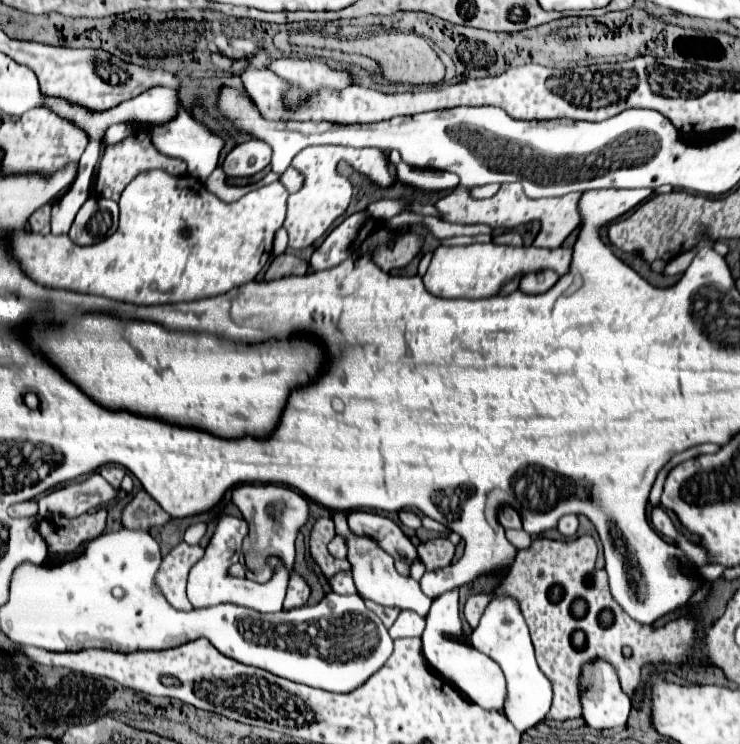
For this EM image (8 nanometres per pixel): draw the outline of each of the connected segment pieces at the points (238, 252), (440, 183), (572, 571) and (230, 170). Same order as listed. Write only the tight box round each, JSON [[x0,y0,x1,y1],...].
[[7,170,287,306],[389,150,457,192],[495,536,697,720],[221,140,271,178]]

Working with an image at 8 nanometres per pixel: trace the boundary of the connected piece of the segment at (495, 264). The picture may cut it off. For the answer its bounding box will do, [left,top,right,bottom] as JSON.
[423,244,571,298]

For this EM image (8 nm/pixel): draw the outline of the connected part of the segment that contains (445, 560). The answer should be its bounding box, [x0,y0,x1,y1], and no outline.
[417,538,455,572]

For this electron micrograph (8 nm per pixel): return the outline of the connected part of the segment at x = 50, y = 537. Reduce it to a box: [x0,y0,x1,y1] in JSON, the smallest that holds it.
[39,508,107,554]

